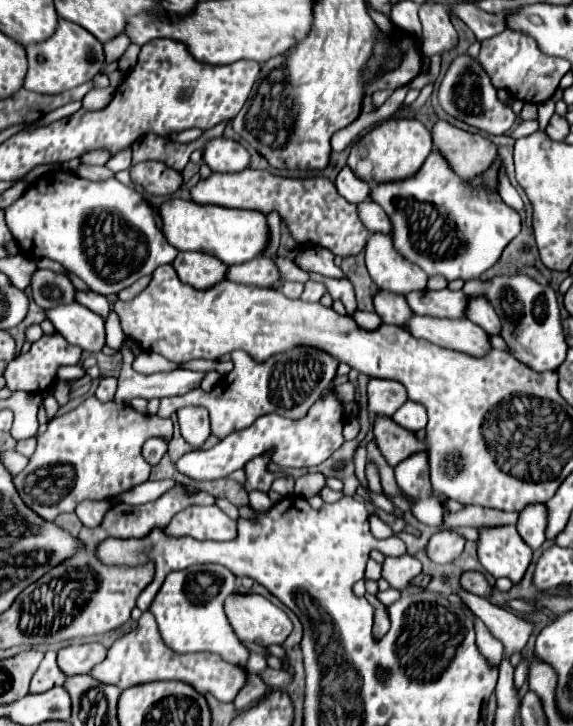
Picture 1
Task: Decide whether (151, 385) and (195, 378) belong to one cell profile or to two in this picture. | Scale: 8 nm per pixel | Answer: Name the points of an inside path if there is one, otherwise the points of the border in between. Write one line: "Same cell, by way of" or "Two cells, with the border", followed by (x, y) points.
Same cell, by way of (172, 382)

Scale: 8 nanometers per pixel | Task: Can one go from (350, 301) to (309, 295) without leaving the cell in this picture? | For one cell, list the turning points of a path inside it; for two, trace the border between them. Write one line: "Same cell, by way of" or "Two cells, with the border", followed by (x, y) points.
Two cells, with the border (310, 279), (324, 284), (324, 286), (326, 286), (327, 288), (327, 293)

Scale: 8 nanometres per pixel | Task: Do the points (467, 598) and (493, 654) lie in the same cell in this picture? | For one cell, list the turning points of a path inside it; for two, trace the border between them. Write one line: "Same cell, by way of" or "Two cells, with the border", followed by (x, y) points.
Two cells, with the border (467, 610), (470, 609), (474, 612), (488, 627), (492, 636), (495, 636), (502, 642), (504, 645), (504, 658)

